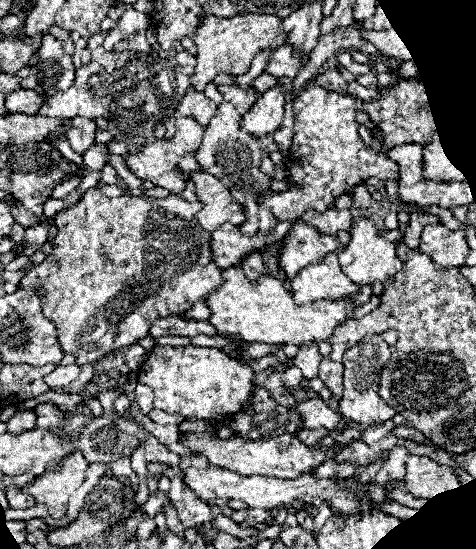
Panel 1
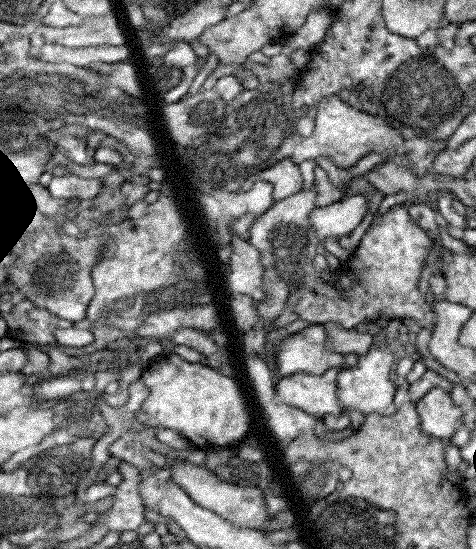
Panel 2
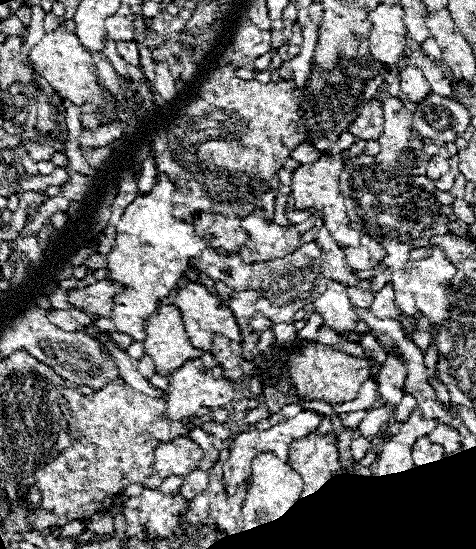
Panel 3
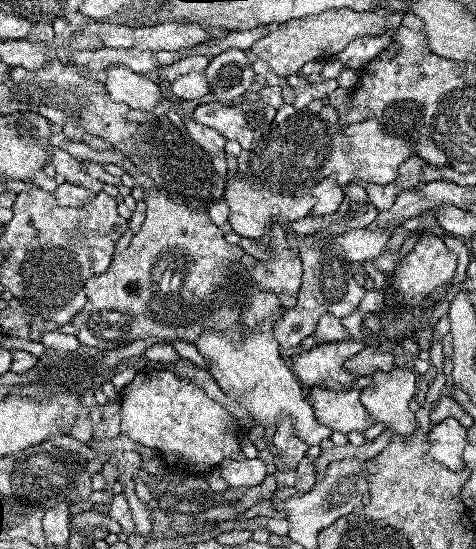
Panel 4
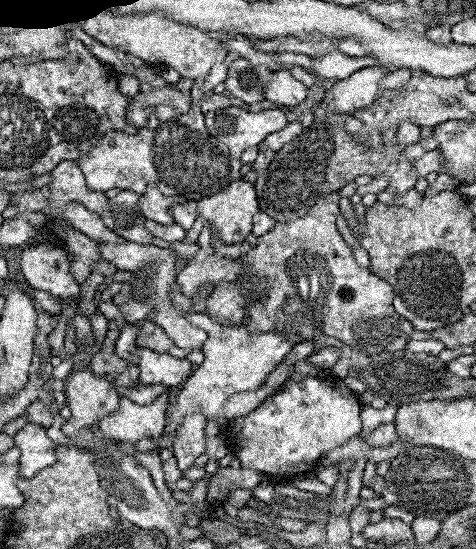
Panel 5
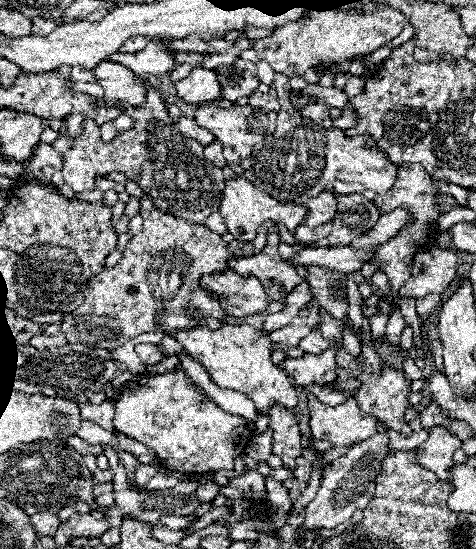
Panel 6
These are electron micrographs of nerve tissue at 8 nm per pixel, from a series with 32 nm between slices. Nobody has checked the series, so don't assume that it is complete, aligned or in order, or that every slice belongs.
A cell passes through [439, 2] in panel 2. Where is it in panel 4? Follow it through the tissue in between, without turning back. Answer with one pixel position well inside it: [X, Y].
[451, 31]

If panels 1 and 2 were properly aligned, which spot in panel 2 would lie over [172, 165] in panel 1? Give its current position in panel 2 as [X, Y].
[221, 223]

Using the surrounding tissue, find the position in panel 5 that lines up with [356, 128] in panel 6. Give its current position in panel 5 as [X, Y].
[124, 127]

